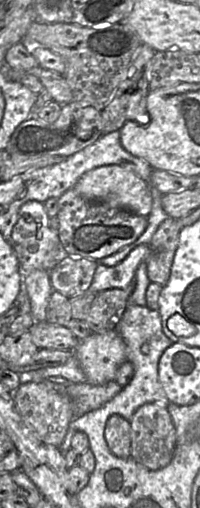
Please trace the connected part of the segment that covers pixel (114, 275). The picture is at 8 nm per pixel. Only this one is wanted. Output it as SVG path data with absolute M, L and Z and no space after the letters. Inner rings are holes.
M139 245L119 264L109 267L98 263L93 282L87 291L101 293L108 289L123 289L131 293L135 272L148 254L147 245Z

